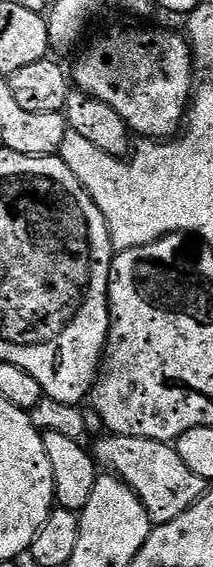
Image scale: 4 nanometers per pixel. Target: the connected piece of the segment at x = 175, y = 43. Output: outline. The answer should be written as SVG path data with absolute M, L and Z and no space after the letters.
M113 28L106 36L97 36L87 44L80 49L82 52L77 65L71 68L71 80L76 91L86 92L99 102L107 102L107 106L123 118L130 133L137 135L138 132L141 138L161 142L182 127L195 91L193 50L182 33L180 36L169 28Z

